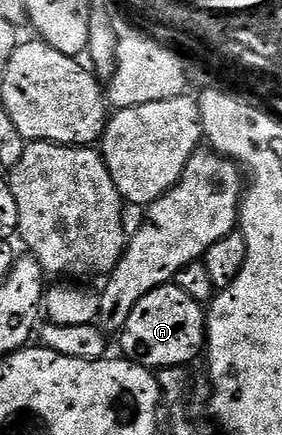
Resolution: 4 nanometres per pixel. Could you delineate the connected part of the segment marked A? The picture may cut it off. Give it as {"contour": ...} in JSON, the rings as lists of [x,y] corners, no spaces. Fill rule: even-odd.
{"contour":[[[175,284],[157,286],[154,292],[142,296],[142,300],[138,300],[138,304],[130,312],[130,320],[126,320],[123,330],[118,335],[120,346],[124,349],[121,350],[123,357],[153,372],[174,366],[187,367],[199,354],[201,357],[205,353],[207,340],[208,319],[205,307],[199,302],[190,300],[190,296],[186,296],[186,292],[182,292],[182,288]]]}

